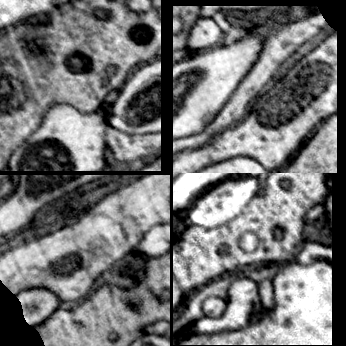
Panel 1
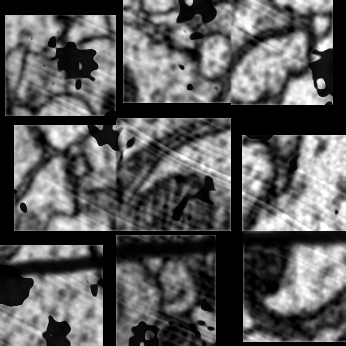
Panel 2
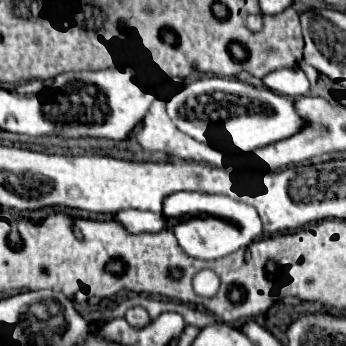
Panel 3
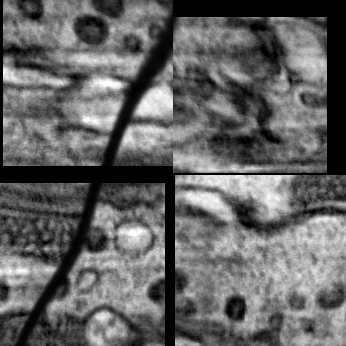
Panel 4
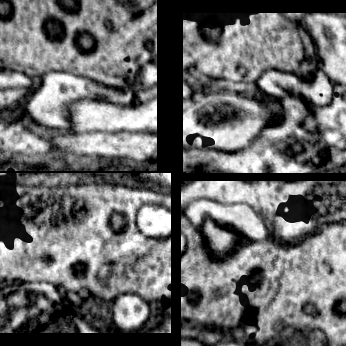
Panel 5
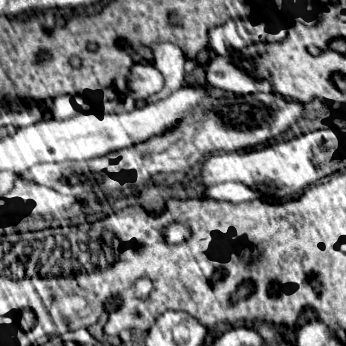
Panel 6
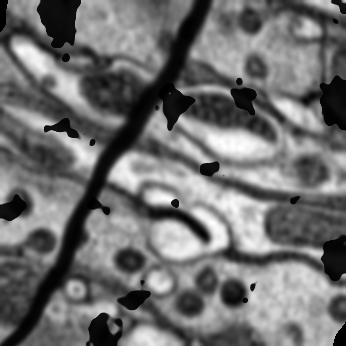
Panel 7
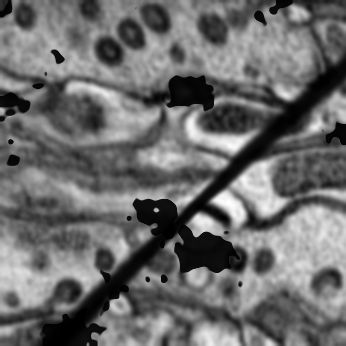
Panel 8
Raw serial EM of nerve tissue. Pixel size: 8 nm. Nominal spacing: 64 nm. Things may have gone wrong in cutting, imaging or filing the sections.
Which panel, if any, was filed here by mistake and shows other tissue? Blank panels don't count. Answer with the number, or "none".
2

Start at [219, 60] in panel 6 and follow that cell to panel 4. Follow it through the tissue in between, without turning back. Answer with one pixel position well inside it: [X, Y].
[233, 108]

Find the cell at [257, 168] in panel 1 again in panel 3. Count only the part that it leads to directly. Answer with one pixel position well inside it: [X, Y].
[179, 205]

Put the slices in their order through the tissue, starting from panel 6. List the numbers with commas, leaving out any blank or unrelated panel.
6, 4, 5, 8, 7, 3, 1

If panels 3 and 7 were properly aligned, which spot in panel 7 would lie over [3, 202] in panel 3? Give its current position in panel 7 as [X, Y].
[13, 156]

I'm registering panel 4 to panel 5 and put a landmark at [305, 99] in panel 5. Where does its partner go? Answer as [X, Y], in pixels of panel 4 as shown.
[264, 99]

